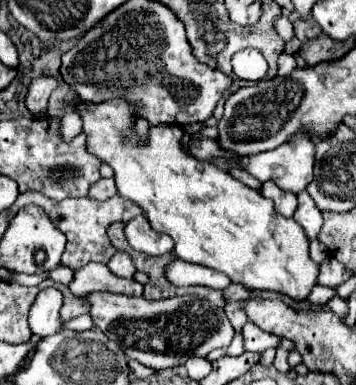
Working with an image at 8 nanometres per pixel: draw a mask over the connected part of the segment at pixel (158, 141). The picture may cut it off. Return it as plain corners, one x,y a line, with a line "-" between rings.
105,100
105,102
101,102
101,104
93,104
93,102
89,102
89,104
75,104
75,110
79,112
79,116
81,116
81,120
83,120
83,132
85,132
85,136
87,136
87,152
91,152
91,154
97,156
101,162
105,162
105,164
109,164
109,166
113,168
113,172
115,172
113,178
115,178
119,196
123,196
123,198
131,200
133,204
137,204
137,206
143,210
145,218
149,220
149,224
153,226
155,232
167,234
167,236
171,236
171,238
175,240
175,254
177,254
181,260
185,260
185,262
195,262
195,264
213,268
213,270
217,270
217,272
223,272
223,274
227,274
227,276
231,278
231,282
243,284
243,286
253,288
253,290
277,290
277,292
287,294
287,296
291,296
291,298
295,298
295,300
305,300
305,298
307,298
307,294
311,292
311,288
317,284
317,270
319,270
319,264
315,264
315,262
309,258
309,240
307,240
303,228
301,228
293,218
285,218
285,216
281,216
279,212
275,212
273,200
263,198
257,190
253,190
253,188
249,188
247,184
243,184
241,180
233,178
229,172
225,172
225,170
221,170
221,168
217,168
217,166
213,166
213,164
209,164
209,162
203,162
203,160
193,158
193,156
183,148
183,144
181,144
183,128
179,128
179,126
167,126
167,124
149,126
147,138
141,140
141,138
137,136
137,132
135,132
135,122
137,122
139,114
137,114
137,110
133,108
133,104
129,104
129,102
125,102
125,100

